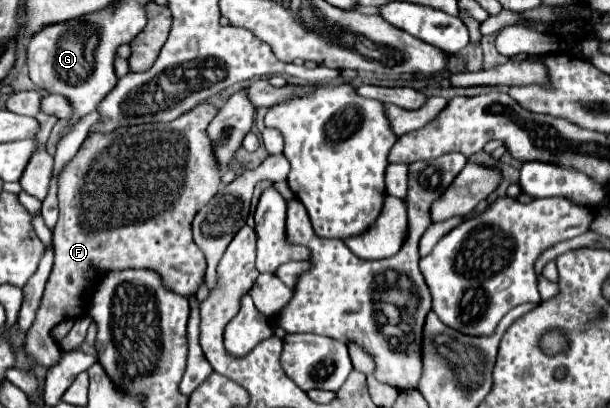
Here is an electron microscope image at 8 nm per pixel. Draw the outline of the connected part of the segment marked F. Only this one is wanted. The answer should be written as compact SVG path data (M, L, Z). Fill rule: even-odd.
M204 101L170 123L142 123L118 127L112 133L90 133L74 159L58 173L60 219L58 229L54 227L54 267L50 281L46 283L42 309L38 309L38 317L30 327L30 333L26 333L26 351L36 365L52 367L60 361L62 351L52 337L52 329L62 321L74 321L88 315L92 287L100 283L104 273L150 269L160 273L162 285L168 291L186 299L196 295L198 287L204 283L206 259L192 239L192 221L218 193L222 175L222 169L218 169L218 163L210 153L210 139L206 137L206 127L216 113L218 109L210 101Z

